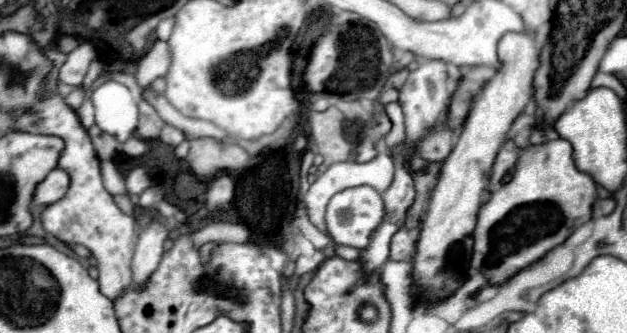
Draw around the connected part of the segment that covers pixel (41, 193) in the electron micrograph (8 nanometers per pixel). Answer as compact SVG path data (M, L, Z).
M55 168L41 184L39 190L35 192L35 204L53 204L61 200L69 188L71 176L67 170Z

